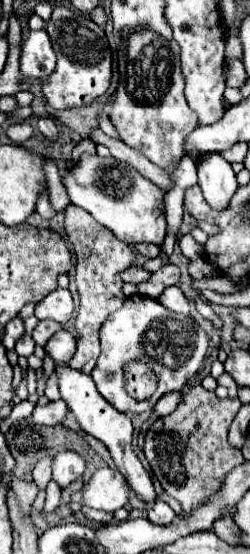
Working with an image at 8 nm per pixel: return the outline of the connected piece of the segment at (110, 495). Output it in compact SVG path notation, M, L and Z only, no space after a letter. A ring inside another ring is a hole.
M111 467L97 469L93 477L83 487L83 503L73 503L73 511L81 511L81 507L91 507L99 511L113 513L127 503L127 483L125 477Z

